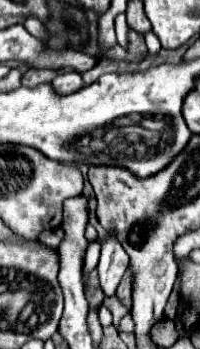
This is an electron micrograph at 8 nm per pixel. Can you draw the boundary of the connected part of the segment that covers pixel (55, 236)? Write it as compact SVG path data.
M61 228L49 229L42 231L39 234L38 240L42 243L57 248L64 236L64 231Z

